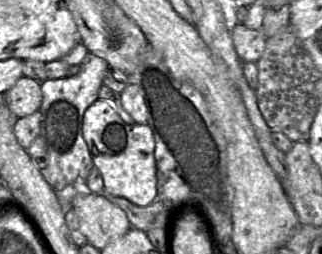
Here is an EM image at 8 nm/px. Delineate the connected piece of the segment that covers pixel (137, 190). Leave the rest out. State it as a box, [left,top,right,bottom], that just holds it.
[82,99,157,206]

